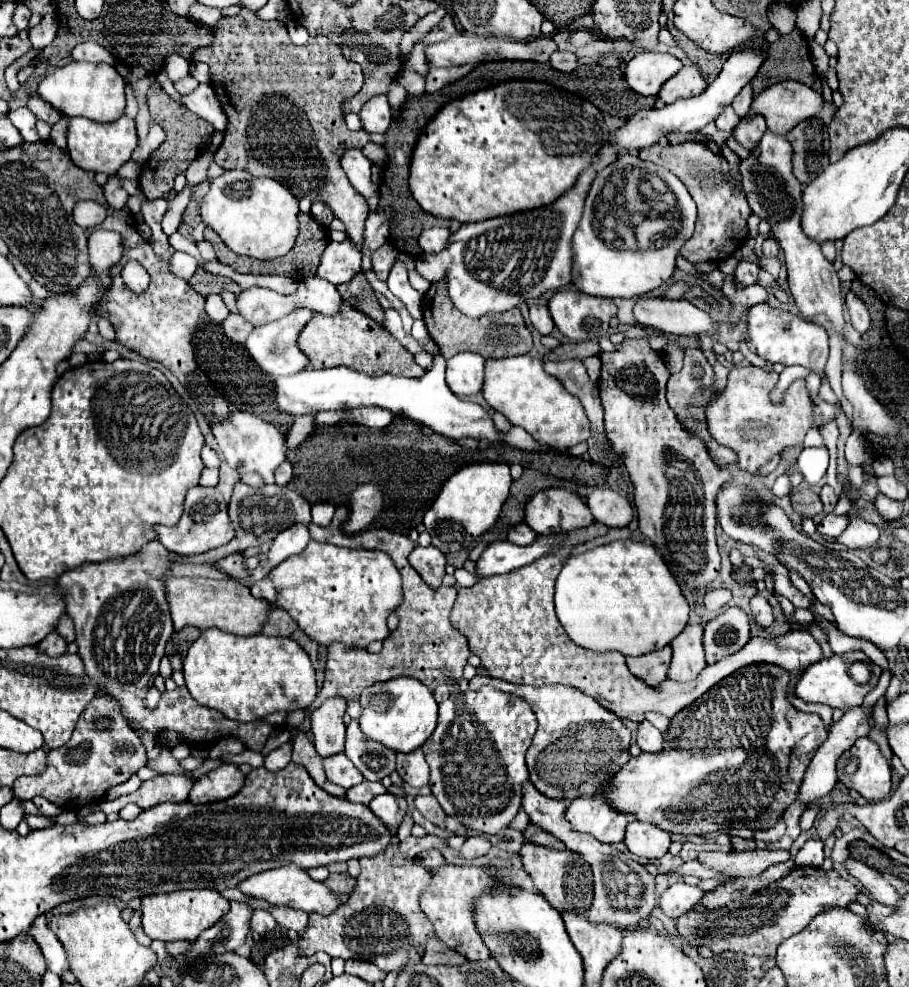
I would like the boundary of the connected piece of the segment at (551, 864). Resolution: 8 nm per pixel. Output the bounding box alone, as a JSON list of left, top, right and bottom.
[520,841,592,913]

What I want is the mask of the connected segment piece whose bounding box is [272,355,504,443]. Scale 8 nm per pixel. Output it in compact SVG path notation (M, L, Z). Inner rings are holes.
M438 355L434 367L418 379L406 379L400 375L382 375L368 377L354 369L330 367L330 369L304 369L304 373L294 373L288 377L272 377L274 383L274 401L278 411L288 415L314 415L324 409L342 409L342 407L360 407L376 405L390 409L396 415L404 415L420 425L428 425L434 433L440 433L448 439L486 439L490 443L504 443L502 431L496 429L492 417L478 403L464 401L456 397L444 381L446 359Z

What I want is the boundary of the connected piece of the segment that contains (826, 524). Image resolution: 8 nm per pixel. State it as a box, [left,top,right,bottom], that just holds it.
[818,513,848,537]

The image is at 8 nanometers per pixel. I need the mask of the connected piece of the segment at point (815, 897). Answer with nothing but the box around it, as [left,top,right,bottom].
[678,867,858,955]

